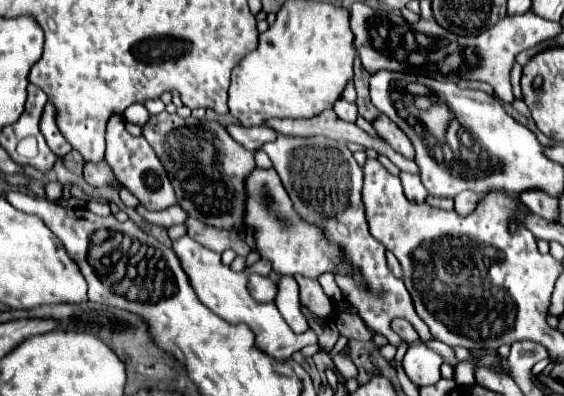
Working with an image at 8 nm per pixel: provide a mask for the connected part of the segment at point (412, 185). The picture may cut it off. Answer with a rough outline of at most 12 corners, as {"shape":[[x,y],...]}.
{"shape":[[400,173],[404,195],[416,203],[426,201],[428,191],[418,175]]}

